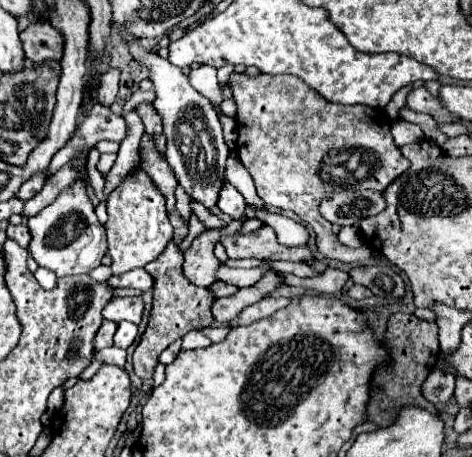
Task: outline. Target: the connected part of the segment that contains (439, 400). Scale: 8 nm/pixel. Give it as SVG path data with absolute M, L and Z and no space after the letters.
M433 370L421 386L425 400L429 400L431 404L445 404L453 396L453 390L455 390L453 376L443 374L439 370Z

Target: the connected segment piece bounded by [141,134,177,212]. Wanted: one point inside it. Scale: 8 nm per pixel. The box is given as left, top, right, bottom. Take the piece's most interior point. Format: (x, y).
(152, 162)

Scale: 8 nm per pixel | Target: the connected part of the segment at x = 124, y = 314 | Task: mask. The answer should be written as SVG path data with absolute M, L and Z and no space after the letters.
M135 296L135 298L113 298L105 310L103 310L103 318L105 320L113 320L113 322L121 322L121 320L131 320L135 324L141 322L143 318L143 298Z

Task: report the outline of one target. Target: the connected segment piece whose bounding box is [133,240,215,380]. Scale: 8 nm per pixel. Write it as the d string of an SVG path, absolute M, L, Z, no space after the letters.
M171 240L165 246L165 252L157 256L157 260L149 262L145 270L155 278L155 294L153 294L153 310L149 316L149 326L145 334L141 336L139 346L133 352L133 368L139 378L151 378L153 370L157 366L157 358L163 352L165 346L171 342L183 338L187 332L211 326L213 316L209 314L209 308L213 304L213 294L207 288L193 286L185 276L183 276L183 254L177 247L177 244Z

